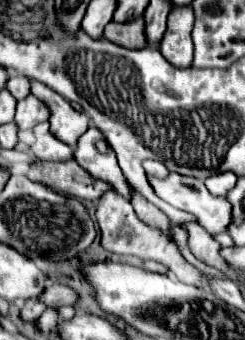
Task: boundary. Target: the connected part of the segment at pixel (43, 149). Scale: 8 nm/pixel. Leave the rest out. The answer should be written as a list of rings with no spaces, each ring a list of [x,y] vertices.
[[[49,122],[37,124],[37,126],[33,128],[33,132],[35,132],[35,144],[31,146],[31,152],[33,152],[39,160],[63,162],[63,160],[71,160],[71,158],[73,158],[73,148],[69,148],[67,144],[63,144],[61,140],[57,140],[57,138],[49,132]]]

